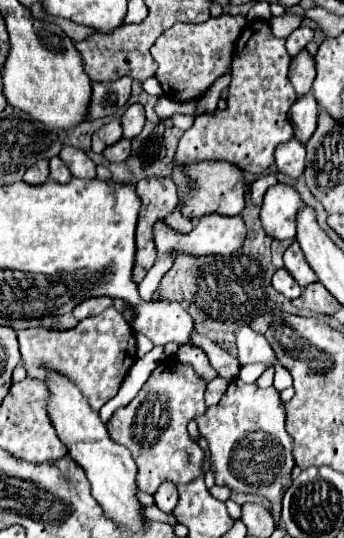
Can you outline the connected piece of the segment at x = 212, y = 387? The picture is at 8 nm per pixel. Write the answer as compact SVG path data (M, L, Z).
M221 377L213 379L211 383L207 383L207 391L205 391L205 403L207 403L209 407L211 407L211 405L215 405L215 403L219 401L219 397L225 393L227 385L229 385L229 381L225 381L225 379L221 379Z

